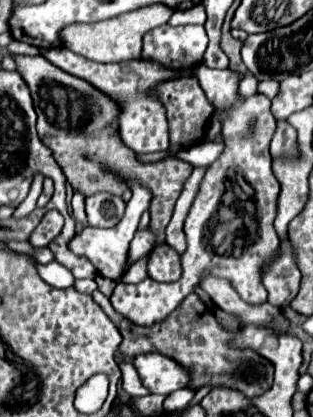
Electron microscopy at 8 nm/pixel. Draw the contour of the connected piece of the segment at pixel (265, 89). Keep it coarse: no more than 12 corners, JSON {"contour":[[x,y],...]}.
{"contour":[[278,81],[258,83],[258,93],[272,99],[278,93]]}

